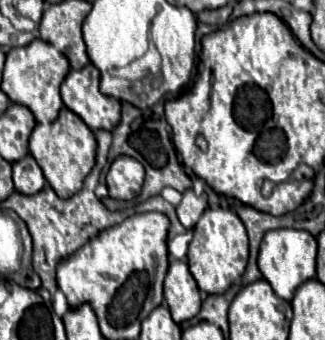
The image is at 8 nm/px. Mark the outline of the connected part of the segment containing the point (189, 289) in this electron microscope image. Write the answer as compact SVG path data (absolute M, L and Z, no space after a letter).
M184 262L169 264L168 274L164 280L164 298L172 320L176 324L194 318L200 312L200 292L196 280L192 278L188 266Z

